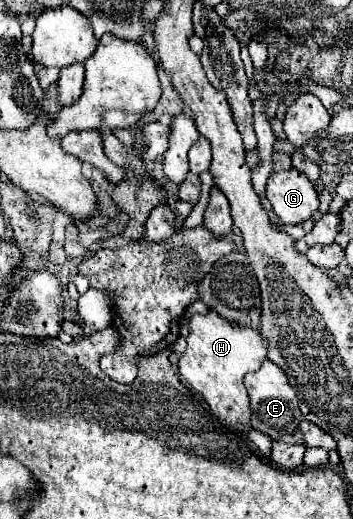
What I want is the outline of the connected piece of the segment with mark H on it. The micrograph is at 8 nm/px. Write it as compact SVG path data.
M209 309L207 315L193 315L189 319L187 349L179 359L179 373L191 387L195 387L203 395L203 399L219 419L247 435L247 431L251 429L251 411L243 377L249 371L257 371L265 357L267 339L263 339L261 331L247 325L239 327L237 323L229 323L221 315L215 315L213 309Z

